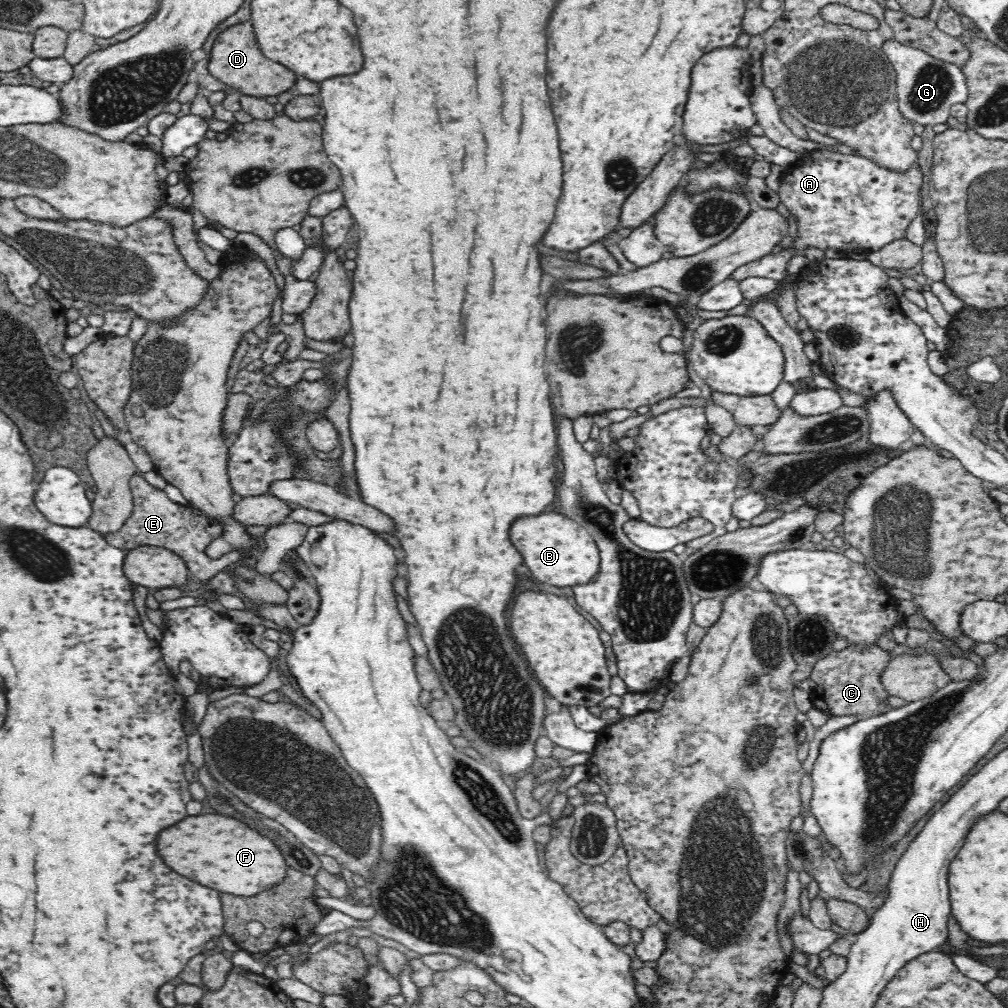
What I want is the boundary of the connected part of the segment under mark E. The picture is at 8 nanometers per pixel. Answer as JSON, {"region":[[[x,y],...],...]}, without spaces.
{"region":[[[134,475],[129,482],[133,493],[134,510],[130,518],[124,522],[124,526],[118,532],[106,534],[104,538],[111,546],[118,547],[122,551],[135,550],[140,546],[162,547],[181,556],[186,562],[187,568],[191,570],[200,581],[210,581],[216,577],[230,564],[242,560],[242,553],[238,551],[225,556],[212,559],[207,556],[207,549],[223,533],[223,526],[217,521],[208,518],[199,509],[192,506],[180,505],[170,499],[164,490],[154,488],[144,477]]]}

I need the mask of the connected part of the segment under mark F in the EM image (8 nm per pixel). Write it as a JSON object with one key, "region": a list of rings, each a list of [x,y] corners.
{"region":[[[218,814],[188,816],[178,822],[178,826],[162,830],[158,852],[166,864],[182,876],[236,896],[251,897],[282,883],[289,867],[280,848],[270,838],[248,828],[240,820]]]}

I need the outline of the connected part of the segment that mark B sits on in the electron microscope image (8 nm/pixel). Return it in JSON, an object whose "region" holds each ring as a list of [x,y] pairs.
{"region":[[[558,512],[518,518],[514,526],[510,526],[510,538],[524,556],[524,564],[540,582],[560,588],[574,587],[592,582],[600,570],[599,548],[590,533],[574,519]]]}

